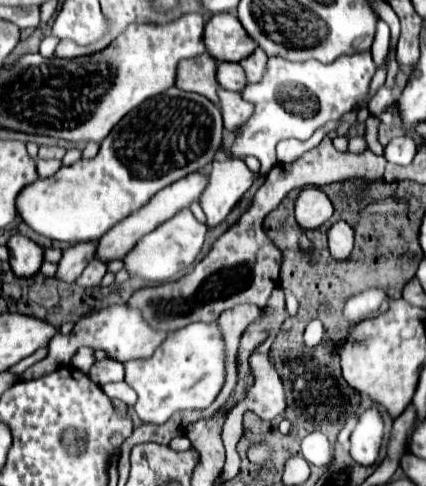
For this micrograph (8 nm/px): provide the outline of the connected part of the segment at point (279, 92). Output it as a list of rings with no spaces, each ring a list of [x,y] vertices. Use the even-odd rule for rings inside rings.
[[[368,51],[354,53],[354,55],[342,55],[330,65],[324,65],[320,61],[314,61],[314,59],[308,59],[304,63],[290,63],[290,61],[278,59],[278,57],[270,57],[268,63],[266,63],[262,79],[258,83],[248,83],[240,93],[244,101],[254,105],[252,117],[236,129],[234,141],[228,147],[224,147],[224,143],[222,143],[220,151],[228,153],[230,157],[240,157],[240,159],[244,159],[248,155],[258,157],[260,163],[262,163],[262,175],[266,175],[274,167],[274,149],[276,149],[278,141],[290,139],[290,137],[306,141],[324,123],[328,123],[332,119],[342,119],[342,115],[346,115],[348,111],[358,109],[368,95],[370,79],[374,77],[374,73],[376,73],[376,65],[374,65],[372,55]],[[298,87],[306,89],[310,95],[298,95]]]

